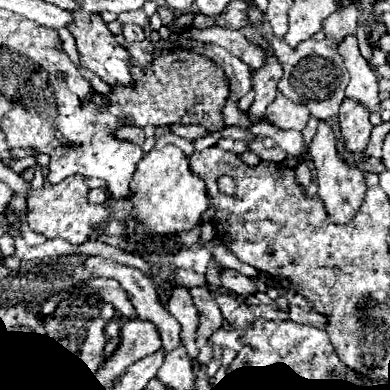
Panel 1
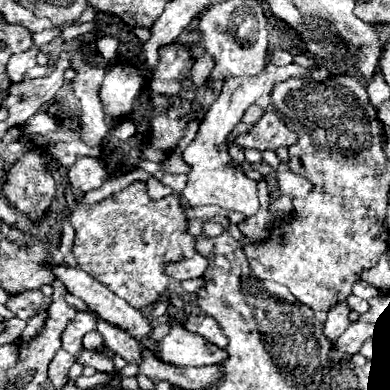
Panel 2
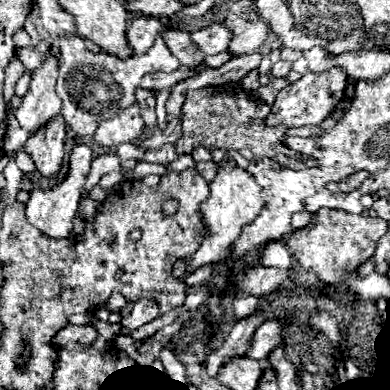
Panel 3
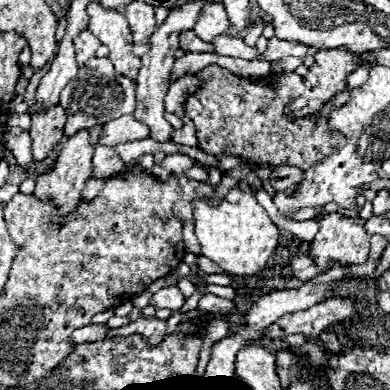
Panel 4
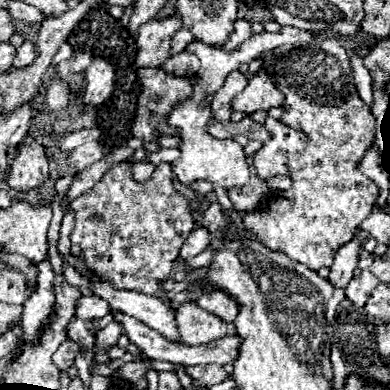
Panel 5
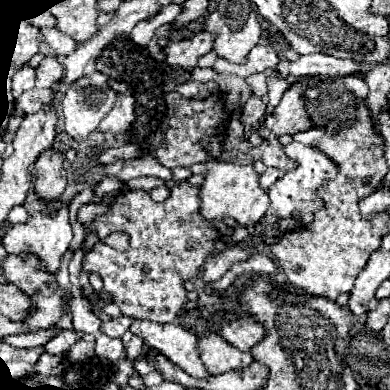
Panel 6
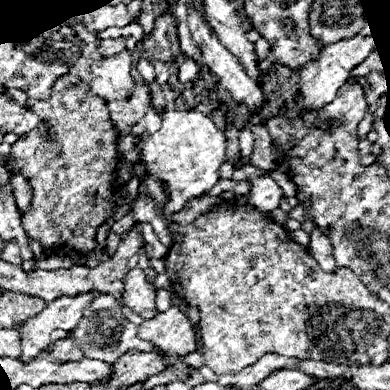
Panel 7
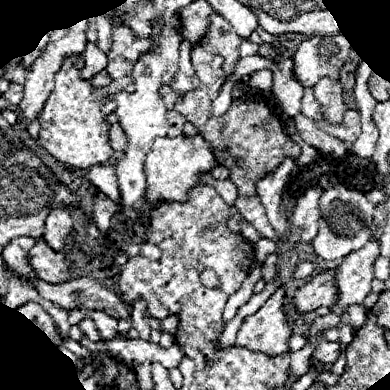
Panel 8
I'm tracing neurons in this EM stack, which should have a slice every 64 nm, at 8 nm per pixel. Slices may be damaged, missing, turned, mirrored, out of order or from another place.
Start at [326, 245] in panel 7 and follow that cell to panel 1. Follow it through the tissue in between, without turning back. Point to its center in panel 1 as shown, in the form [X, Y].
[307, 317]

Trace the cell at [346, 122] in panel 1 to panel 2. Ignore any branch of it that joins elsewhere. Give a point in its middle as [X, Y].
[28, 187]

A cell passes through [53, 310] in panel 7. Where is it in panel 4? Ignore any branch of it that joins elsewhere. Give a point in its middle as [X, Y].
[111, 26]

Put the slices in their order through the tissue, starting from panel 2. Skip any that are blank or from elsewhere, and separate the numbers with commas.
2, 5, 6, 8, 3, 1, 4, 7

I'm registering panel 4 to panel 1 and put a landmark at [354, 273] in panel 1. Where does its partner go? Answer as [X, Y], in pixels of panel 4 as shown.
[38, 292]

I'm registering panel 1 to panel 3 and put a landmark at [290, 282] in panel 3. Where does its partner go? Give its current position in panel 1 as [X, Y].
[110, 250]

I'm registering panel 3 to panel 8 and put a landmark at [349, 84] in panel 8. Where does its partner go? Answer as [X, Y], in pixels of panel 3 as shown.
[204, 25]

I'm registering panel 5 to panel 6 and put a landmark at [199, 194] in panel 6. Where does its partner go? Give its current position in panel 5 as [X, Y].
[180, 168]

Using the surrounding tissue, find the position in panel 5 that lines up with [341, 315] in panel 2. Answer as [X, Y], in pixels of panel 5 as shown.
[342, 272]

